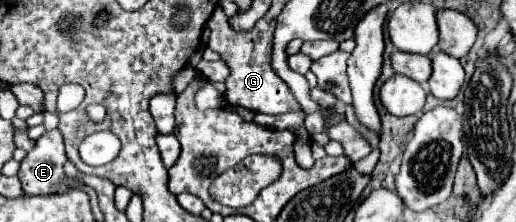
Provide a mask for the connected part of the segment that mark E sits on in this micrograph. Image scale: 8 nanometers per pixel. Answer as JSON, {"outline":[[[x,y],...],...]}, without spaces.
{"outline":[[[58,129],[46,131],[36,147],[26,155],[20,165],[18,177],[26,195],[50,195],[70,191],[64,163],[68,161],[62,135]]]}

